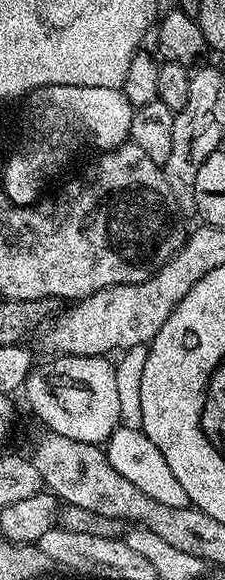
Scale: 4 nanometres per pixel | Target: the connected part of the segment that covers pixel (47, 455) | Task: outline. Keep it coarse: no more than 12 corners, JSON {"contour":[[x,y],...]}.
{"contour":[[46,431],[29,452],[58,501],[146,528],[169,518],[104,447]]}

